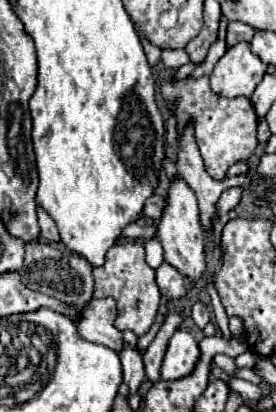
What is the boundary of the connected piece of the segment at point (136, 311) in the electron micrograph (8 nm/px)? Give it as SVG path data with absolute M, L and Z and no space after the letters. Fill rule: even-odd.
M139 241L135 243L125 243L125 245L115 245L107 251L105 265L95 269L93 267L93 277L95 277L95 299L105 299L105 295L111 295L117 301L117 319L115 325L121 331L133 331L137 337L145 335L157 315L157 307L161 301L157 283L155 283L155 271L145 263L145 249Z

